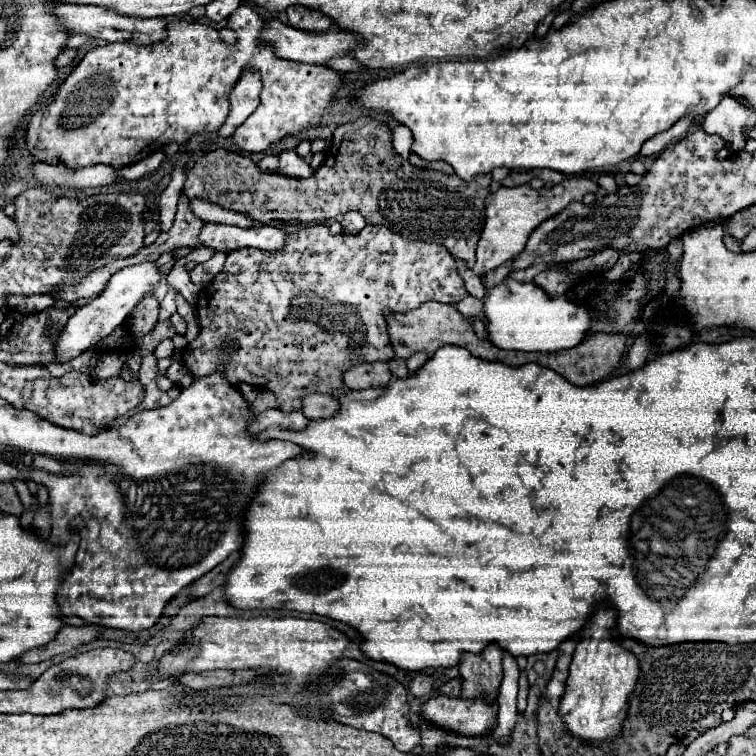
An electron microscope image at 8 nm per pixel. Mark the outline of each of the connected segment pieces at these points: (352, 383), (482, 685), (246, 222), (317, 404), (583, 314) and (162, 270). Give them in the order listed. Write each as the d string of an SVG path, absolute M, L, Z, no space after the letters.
M374 361L374 363L360 363L344 371L344 385L348 389L368 389L368 387L382 387L390 381L392 373L388 363Z
M488 645L484 653L464 655L460 661L462 693L464 699L486 699L494 701L502 681L502 651L498 645Z
M202 199L190 201L189 207L202 221L210 221L210 223L228 223L228 225L236 225L236 227L252 227L252 223L254 223L244 213L226 211L226 209L218 207L218 205L202 201Z
M310 393L304 399L304 415L308 419L326 419L332 417L338 409L338 403L332 395L326 393Z
M506 277L496 287L486 291L482 303L488 339L500 349L552 353L560 349L572 349L580 345L586 335L590 335L592 313L586 307L572 303L566 295L550 297L534 281L520 283L512 277Z
M174 259L164 265L164 267L156 267L154 261L148 263L140 263L134 267L126 267L122 271L118 271L106 285L106 289L94 297L90 303L82 305L76 309L76 313L66 321L62 333L58 335L56 343L54 343L54 351L56 351L56 363L68 363L74 357L78 357L80 353L84 353L86 349L94 347L98 341L102 341L104 337L108 337L116 327L120 327L126 317L132 313L132 309L136 307L136 303L144 297L144 293L148 293L150 289L156 289L160 279L166 277L168 269L172 269Z

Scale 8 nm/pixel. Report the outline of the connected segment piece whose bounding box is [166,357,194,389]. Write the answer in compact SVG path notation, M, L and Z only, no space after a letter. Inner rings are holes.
M176 357L176 359L174 359L174 363L170 365L170 369L168 369L166 377L168 377L170 381L174 381L178 387L186 389L186 387L190 387L190 385L192 385L194 375L186 369L186 365L184 365L184 361L180 361L180 357ZM176 359L178 359L178 361L176 361Z

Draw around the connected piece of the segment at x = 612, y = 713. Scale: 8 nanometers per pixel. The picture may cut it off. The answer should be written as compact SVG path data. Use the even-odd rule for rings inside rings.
M600 607L584 627L584 639L576 645L566 693L560 703L560 717L564 717L568 731L586 741L600 741L620 733L628 709L628 693L632 693L632 685L638 677L636 657L626 649L620 649L614 637L614 627L616 611L608 607Z

